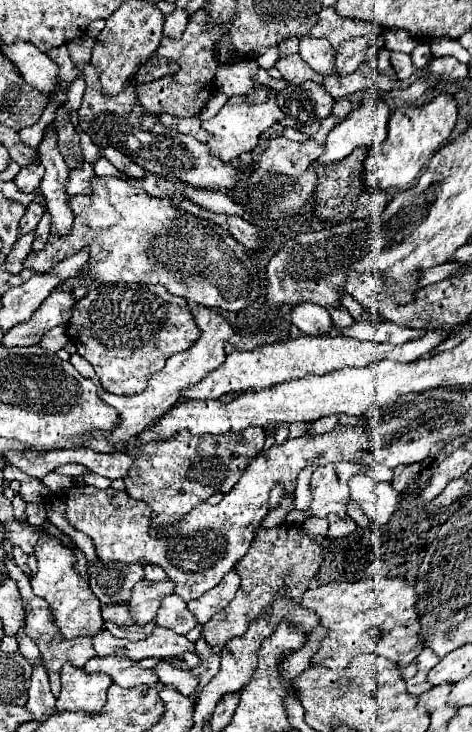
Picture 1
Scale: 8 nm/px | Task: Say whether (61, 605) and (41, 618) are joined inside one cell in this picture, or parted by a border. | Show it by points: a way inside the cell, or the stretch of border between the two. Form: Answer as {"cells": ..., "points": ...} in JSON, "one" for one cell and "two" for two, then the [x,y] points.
{"cells":"two","points":[[31,579],[32,592],[36,596],[43,598],[51,606],[50,610],[54,622],[66,640],[73,640],[77,637],[91,637]]}

